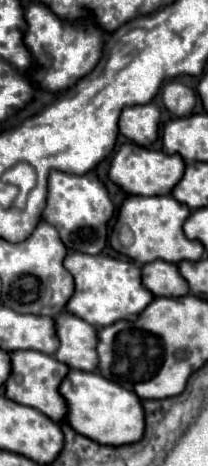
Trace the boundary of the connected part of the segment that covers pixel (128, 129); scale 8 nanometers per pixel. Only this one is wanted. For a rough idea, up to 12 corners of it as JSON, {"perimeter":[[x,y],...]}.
{"perimeter":[[155,104],[123,108],[119,132],[149,148],[159,136]]}

